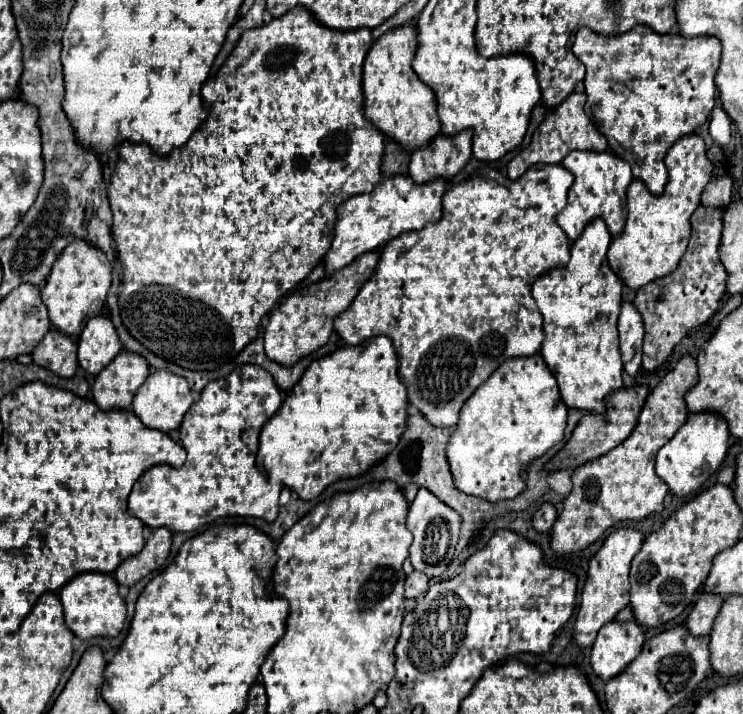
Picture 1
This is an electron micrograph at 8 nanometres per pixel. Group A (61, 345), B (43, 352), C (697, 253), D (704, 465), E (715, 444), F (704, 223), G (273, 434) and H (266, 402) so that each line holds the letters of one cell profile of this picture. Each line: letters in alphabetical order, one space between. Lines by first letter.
A B
C F
D E
G
H

